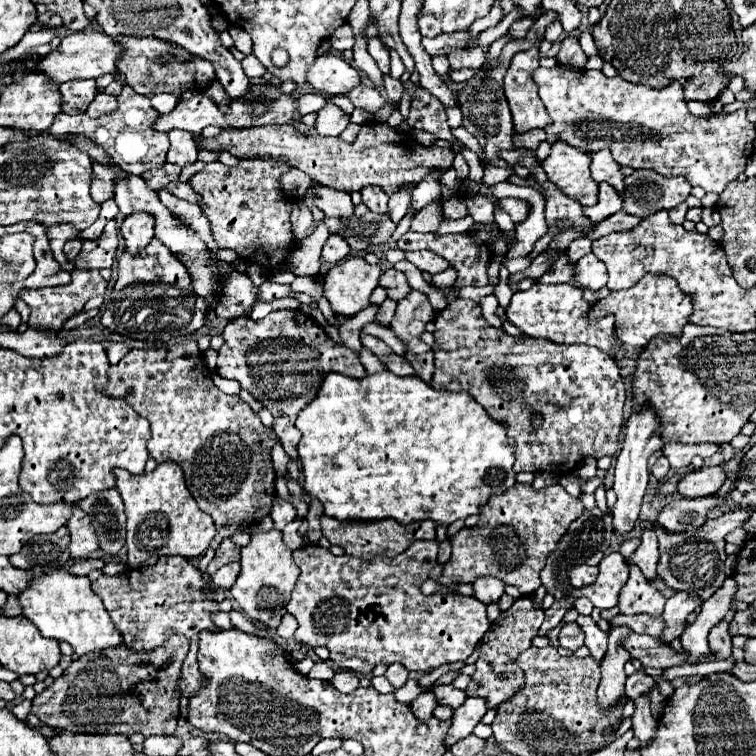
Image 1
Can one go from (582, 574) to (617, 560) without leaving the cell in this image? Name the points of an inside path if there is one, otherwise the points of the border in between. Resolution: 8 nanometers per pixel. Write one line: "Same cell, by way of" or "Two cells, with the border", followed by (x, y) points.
Two cells, with the border (574, 588), (583, 588), (587, 587), (587, 585), (592, 585), (593, 583), (595, 583), (598, 577), (598, 566)

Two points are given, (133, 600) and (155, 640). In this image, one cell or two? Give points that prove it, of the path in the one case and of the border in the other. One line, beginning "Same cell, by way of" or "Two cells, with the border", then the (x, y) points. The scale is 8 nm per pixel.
Same cell, by way of (153, 618)

